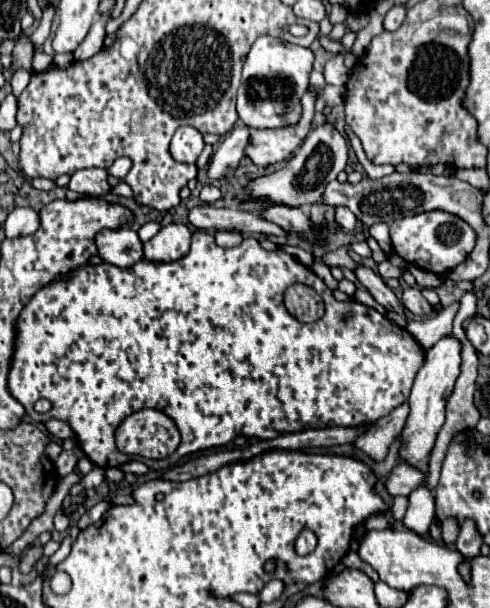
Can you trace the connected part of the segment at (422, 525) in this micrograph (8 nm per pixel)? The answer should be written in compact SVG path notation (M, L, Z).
M419 486L409 494L409 508L403 518L405 526L421 536L429 532L429 526L435 518L435 498L433 492L427 490L427 486Z

